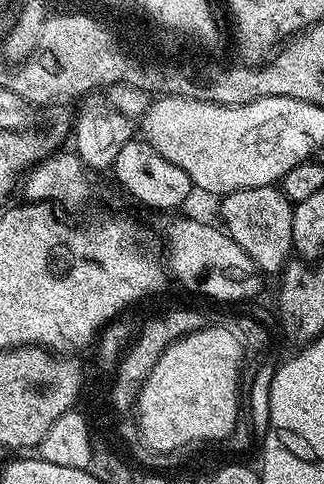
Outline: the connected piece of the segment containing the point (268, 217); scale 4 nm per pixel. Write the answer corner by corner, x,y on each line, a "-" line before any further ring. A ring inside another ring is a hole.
276,185
232,191
223,196
219,203
220,215
224,218
223,230
227,231
228,236
256,262
265,276
279,276
294,255
292,249
294,204

